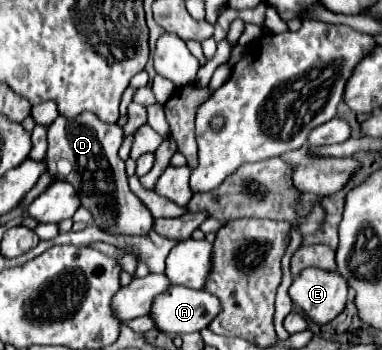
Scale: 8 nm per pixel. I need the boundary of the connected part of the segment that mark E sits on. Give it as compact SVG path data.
M304 269L304 273L292 281L288 295L314 323L326 325L344 311L348 285L344 285L338 273Z

